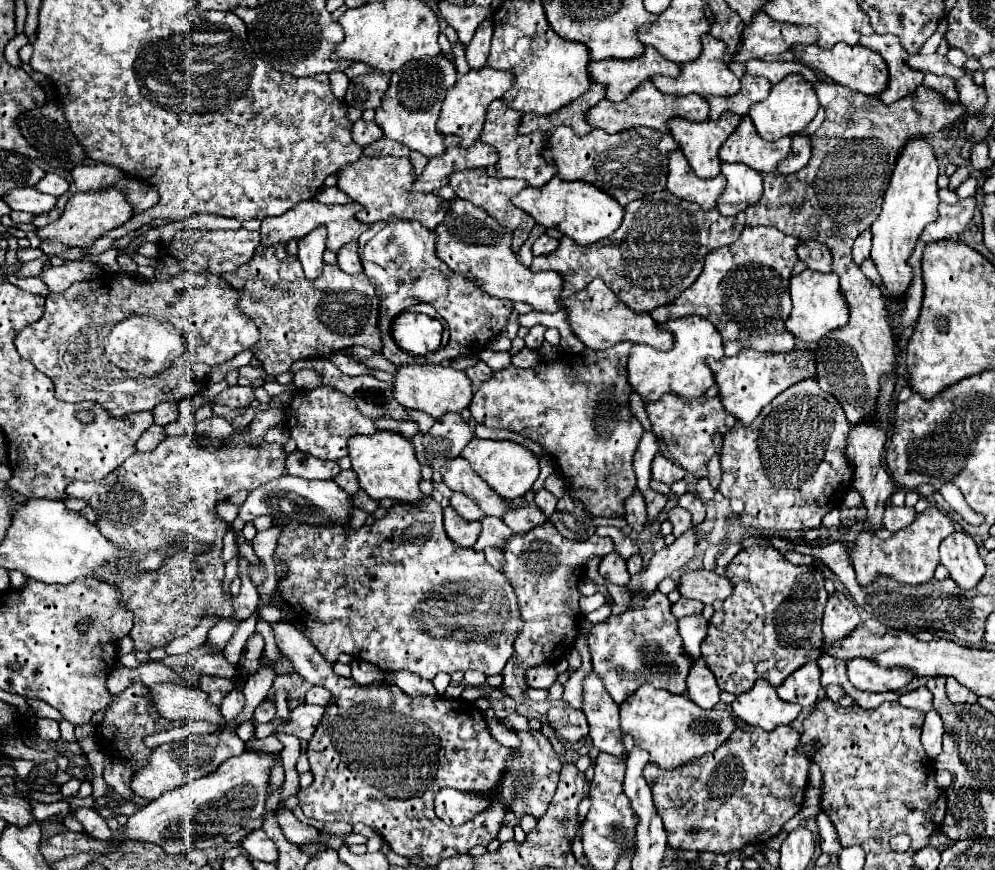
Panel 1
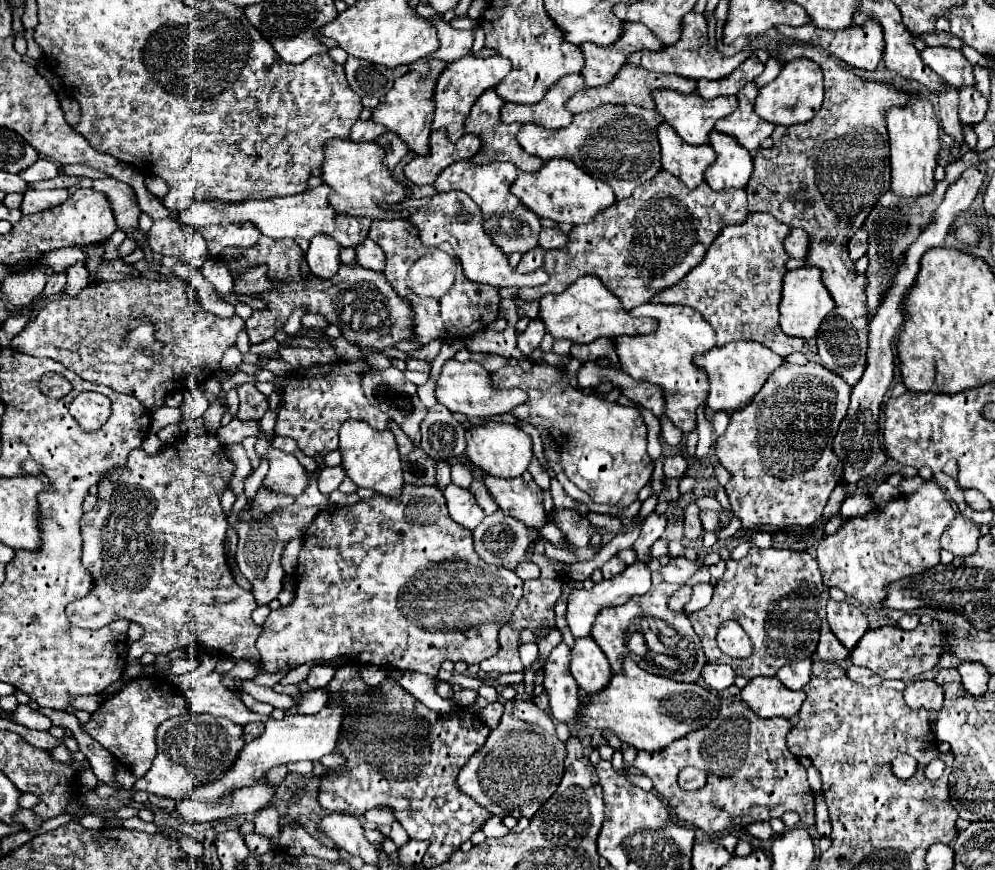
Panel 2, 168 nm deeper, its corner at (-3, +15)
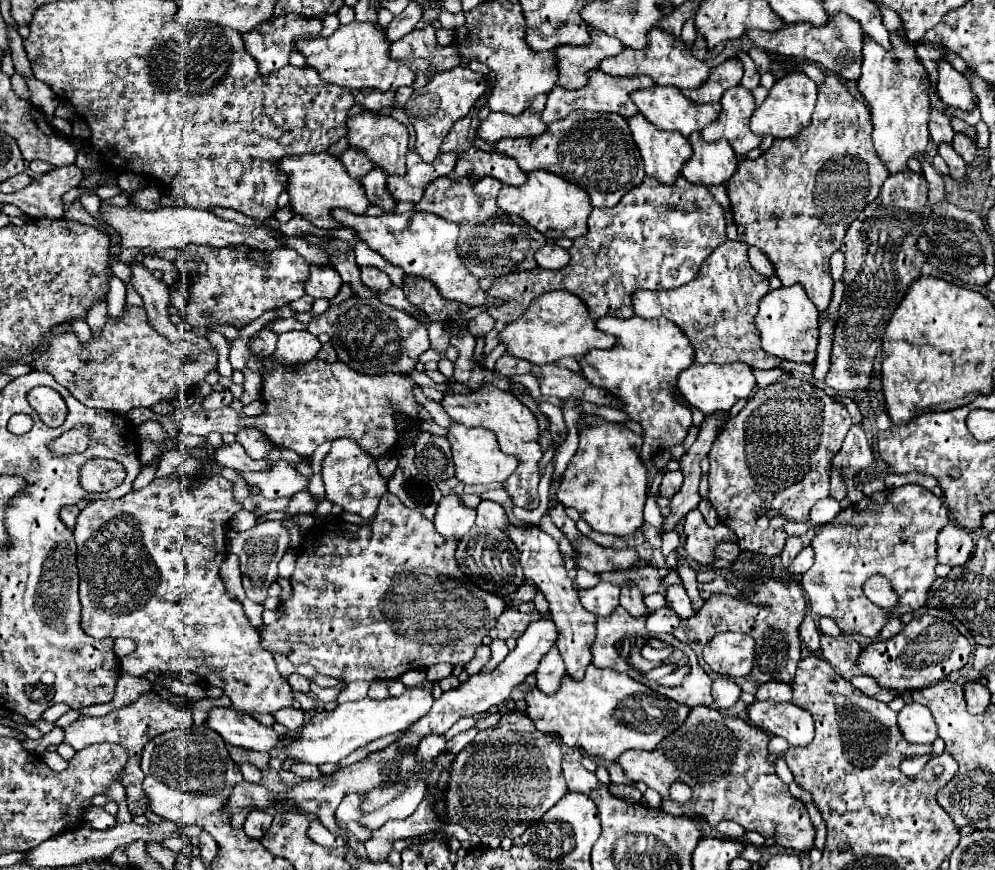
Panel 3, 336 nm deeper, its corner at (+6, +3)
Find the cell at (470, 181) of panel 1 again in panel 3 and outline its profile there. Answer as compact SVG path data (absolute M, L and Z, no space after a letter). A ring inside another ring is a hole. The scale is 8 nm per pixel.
M438 177L436 181L432 181L426 189L424 189L424 197L422 201L418 201L414 205L416 211L426 211L426 213L434 213L440 215L448 221L458 221L460 223L460 239L458 239L458 253L460 257L464 257L468 269L478 277L502 277L508 275L512 271L528 271L536 267L536 259L534 253L536 249L540 249L546 243L546 237L540 235L532 225L524 223L524 219L514 217L510 213L504 213L498 203L496 203L496 195L498 189L502 187L500 181L492 179L492 177L480 177L478 181L470 181L470 177L460 177L460 179L452 179L452 177Z

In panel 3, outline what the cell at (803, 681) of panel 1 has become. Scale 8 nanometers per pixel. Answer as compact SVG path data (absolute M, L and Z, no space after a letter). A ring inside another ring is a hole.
M766 681L760 685L756 699L772 699L772 701L792 701L792 685L784 681Z

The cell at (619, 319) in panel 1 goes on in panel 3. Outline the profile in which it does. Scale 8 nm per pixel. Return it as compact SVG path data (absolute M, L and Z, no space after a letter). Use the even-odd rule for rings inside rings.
M550 291L538 297L518 321L506 325L500 339L508 345L510 355L538 365L554 363L560 357L578 359L590 349L612 349L616 345L616 337L600 331L588 315L586 303L570 291Z

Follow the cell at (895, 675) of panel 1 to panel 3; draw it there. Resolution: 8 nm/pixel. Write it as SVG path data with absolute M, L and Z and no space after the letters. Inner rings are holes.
M920 613L914 617L906 631L888 639L888 641L872 641L858 657L856 667L862 675L872 677L880 687L892 689L898 695L924 689L926 685L934 685L942 681L952 671L958 671L966 665L970 655L970 643L964 635L956 631L948 621L932 617L930 613Z

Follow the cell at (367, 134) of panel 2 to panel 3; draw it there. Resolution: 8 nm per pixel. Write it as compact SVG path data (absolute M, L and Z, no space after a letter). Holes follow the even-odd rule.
M348 147L340 155L340 161L344 163L346 171L350 171L350 175L356 179L362 179L362 175L368 173L368 169L372 169L372 165L374 165L360 149L354 149L354 147Z

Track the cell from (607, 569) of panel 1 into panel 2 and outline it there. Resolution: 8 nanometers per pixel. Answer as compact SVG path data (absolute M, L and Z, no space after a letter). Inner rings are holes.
M611 557L603 567L601 567L601 573L603 573L603 579L609 579L609 577L615 577L617 573L623 573L627 569L627 565L623 561L619 561L617 557Z

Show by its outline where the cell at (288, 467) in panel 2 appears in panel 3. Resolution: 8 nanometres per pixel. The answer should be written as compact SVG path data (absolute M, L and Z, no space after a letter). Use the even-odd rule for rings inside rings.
M232 443L232 445L224 445L220 449L216 449L216 461L224 467L232 467L236 471L266 471L270 469L270 463L266 459L250 459L244 453L244 447L240 443Z

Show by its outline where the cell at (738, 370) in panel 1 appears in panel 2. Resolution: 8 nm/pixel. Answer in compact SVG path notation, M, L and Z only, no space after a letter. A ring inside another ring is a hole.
M733 341L729 345L713 347L711 351L697 355L693 363L709 377L707 405L713 411L731 411L749 403L749 399L765 385L767 377L779 365L783 365L783 357L753 341Z

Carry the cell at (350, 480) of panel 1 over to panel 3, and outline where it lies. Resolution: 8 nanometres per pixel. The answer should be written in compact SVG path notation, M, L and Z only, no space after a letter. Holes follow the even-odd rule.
M304 489L304 491L300 491L300 493L296 493L292 497L286 513L290 513L290 515L298 515L298 513L310 513L310 515L314 515L316 507L318 507L318 501L314 499L314 495L310 491Z

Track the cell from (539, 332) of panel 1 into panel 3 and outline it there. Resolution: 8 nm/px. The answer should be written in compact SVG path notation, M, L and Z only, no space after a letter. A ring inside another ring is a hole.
M506 353L506 355L502 355L502 357L496 361L494 371L496 371L498 375L506 375L506 377L510 377L510 375L522 375L522 373L528 373L528 371L530 371L530 365L532 365L532 363L520 361L520 359L516 359L516 357L510 357L510 353Z

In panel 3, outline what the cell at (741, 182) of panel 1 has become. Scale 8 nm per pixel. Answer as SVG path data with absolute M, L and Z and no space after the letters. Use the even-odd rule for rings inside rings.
M692 133L688 139L694 155L688 165L684 165L684 177L692 185L726 185L726 181L736 173L738 157L732 153L728 141L708 143L700 133Z

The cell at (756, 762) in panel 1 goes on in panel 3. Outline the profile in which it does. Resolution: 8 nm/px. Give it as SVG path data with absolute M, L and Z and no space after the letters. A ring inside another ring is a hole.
M692 707L688 721L672 733L672 737L666 737L656 751L628 751L620 755L620 767L624 769L624 775L632 781L644 781L650 789L658 791L662 795L662 809L672 815L688 815L698 821L708 823L710 827L718 825L720 821L736 821L746 831L756 831L762 837L774 837L778 845L794 851L810 851L814 847L814 825L808 817L808 811L802 801L792 797L786 783L780 781L780 777L774 771L774 765L768 763L768 743L770 735L762 729L756 729L754 725L720 713L712 707ZM674 781L684 781L692 787L692 799L686 805L676 805L670 801L668 787Z

